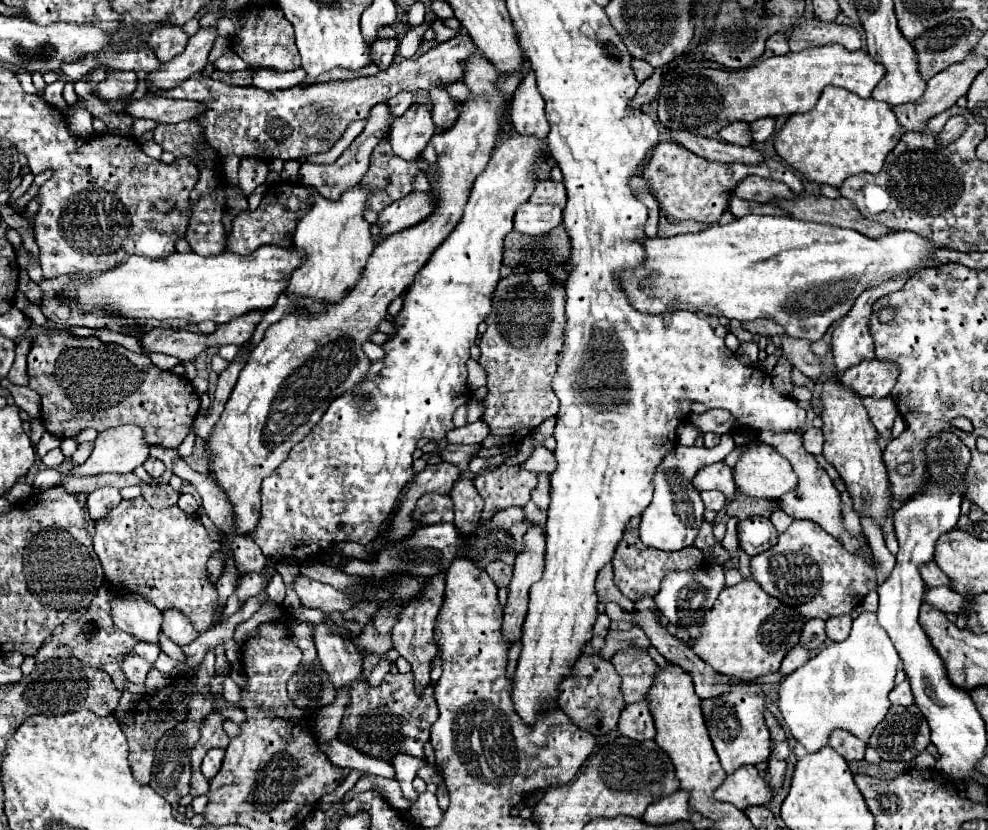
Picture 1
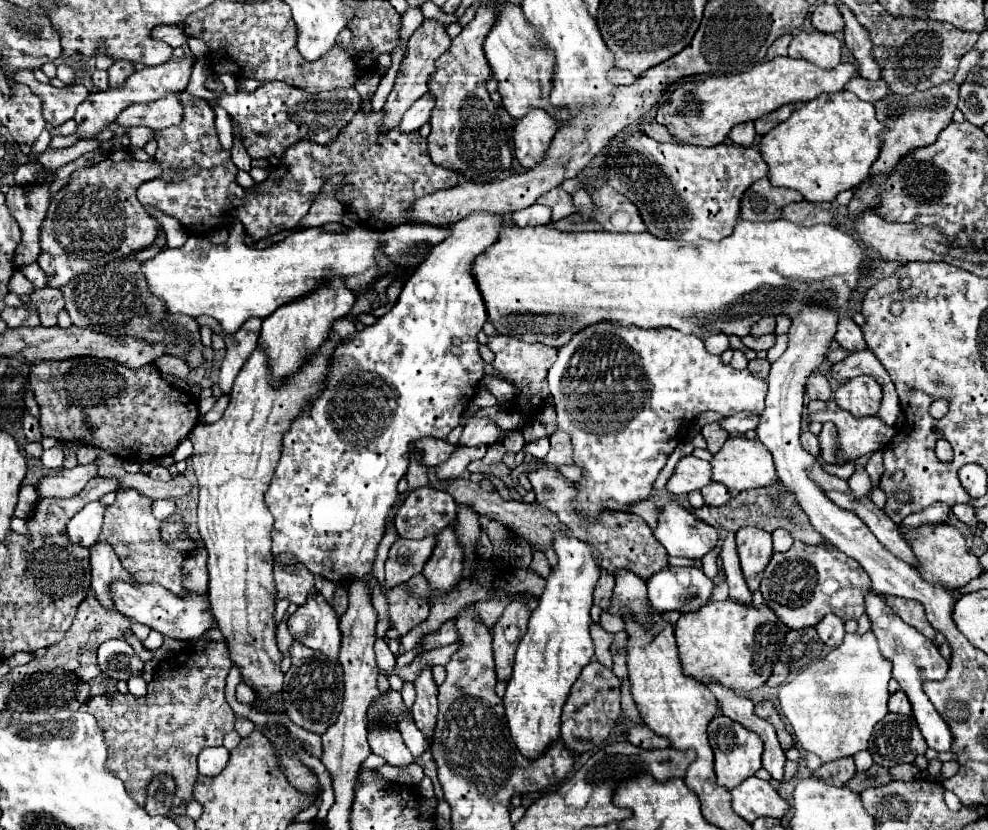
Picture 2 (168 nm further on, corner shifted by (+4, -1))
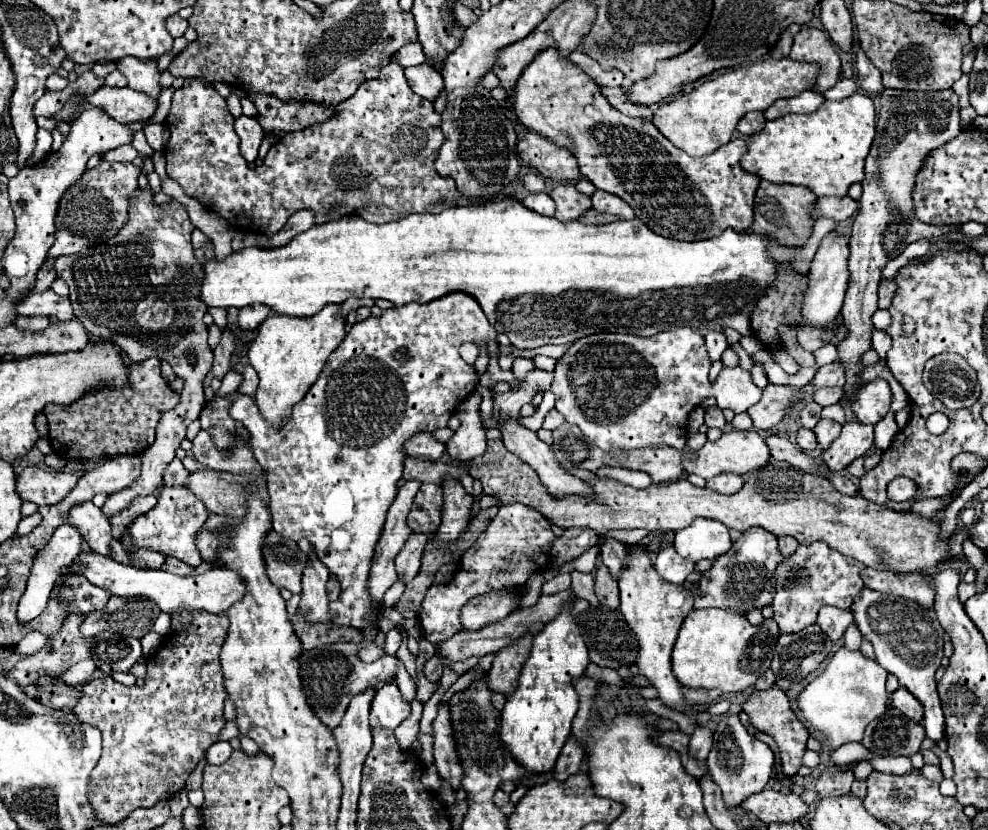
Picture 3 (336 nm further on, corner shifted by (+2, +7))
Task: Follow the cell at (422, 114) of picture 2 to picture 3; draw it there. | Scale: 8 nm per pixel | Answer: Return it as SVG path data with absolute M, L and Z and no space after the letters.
M431 65L407 67L405 77L407 77L411 89L427 101L435 101L439 97L439 93L443 91L443 77Z

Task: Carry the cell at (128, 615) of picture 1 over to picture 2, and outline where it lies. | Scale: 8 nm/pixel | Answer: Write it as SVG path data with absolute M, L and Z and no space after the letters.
M97 541L91 549L91 573L93 573L93 591L97 595L97 599L101 601L103 607L107 609L115 609L113 607L113 601L109 597L109 585L115 581L115 579L121 579L121 581L127 581L127 583L133 583L133 577L123 569L119 557L115 555L115 551L111 549L111 545L107 545L105 541Z

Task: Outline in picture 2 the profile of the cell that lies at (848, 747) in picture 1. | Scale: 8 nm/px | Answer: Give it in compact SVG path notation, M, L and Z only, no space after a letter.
M845 757L839 761L825 763L817 771L813 771L813 775L819 779L827 779L831 785L847 785L847 781L855 775L855 763L851 757Z

